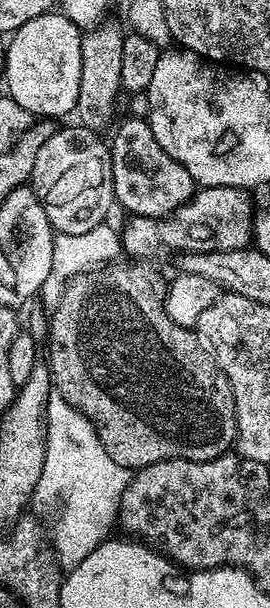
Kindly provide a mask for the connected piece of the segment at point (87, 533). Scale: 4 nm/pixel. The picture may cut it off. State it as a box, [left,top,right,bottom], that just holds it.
[29,393,132,572]

